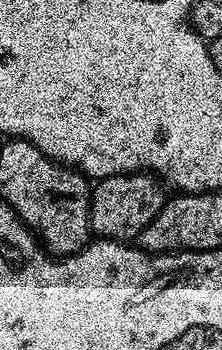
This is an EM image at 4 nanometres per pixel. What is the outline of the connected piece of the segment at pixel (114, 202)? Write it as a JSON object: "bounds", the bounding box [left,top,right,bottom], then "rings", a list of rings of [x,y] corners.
{"bounds":[88,173,166,240],"rings":[[[152,173],[107,175],[92,187],[92,204],[88,216],[93,232],[106,239],[135,240],[164,207],[166,191],[163,190],[165,188],[161,180]]]}

